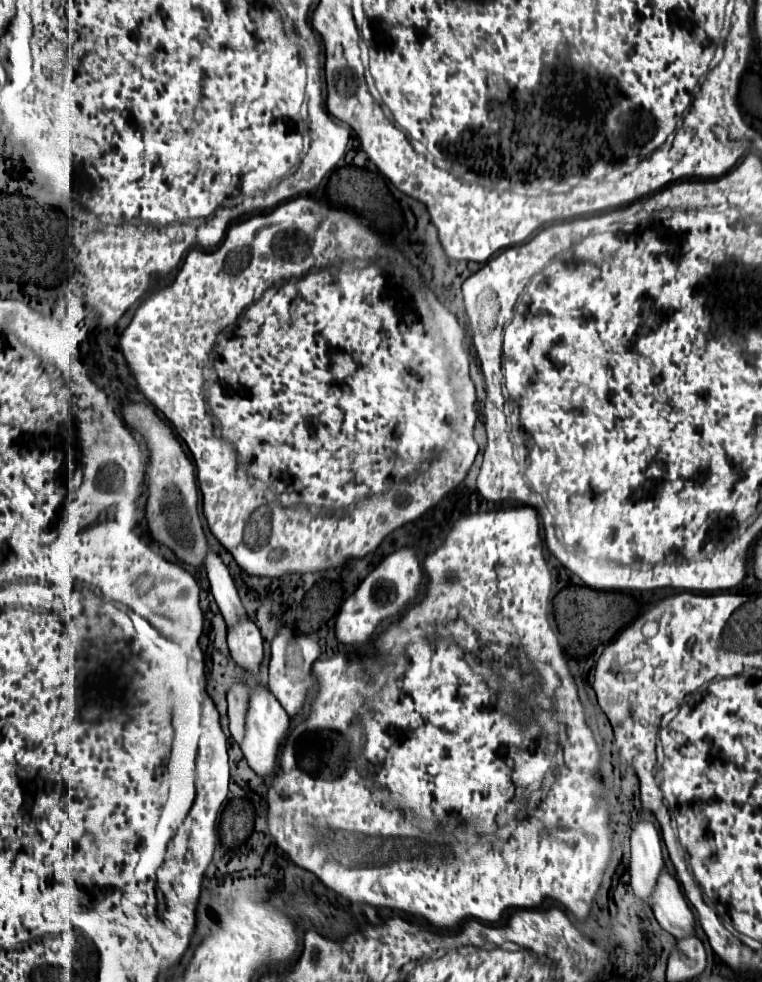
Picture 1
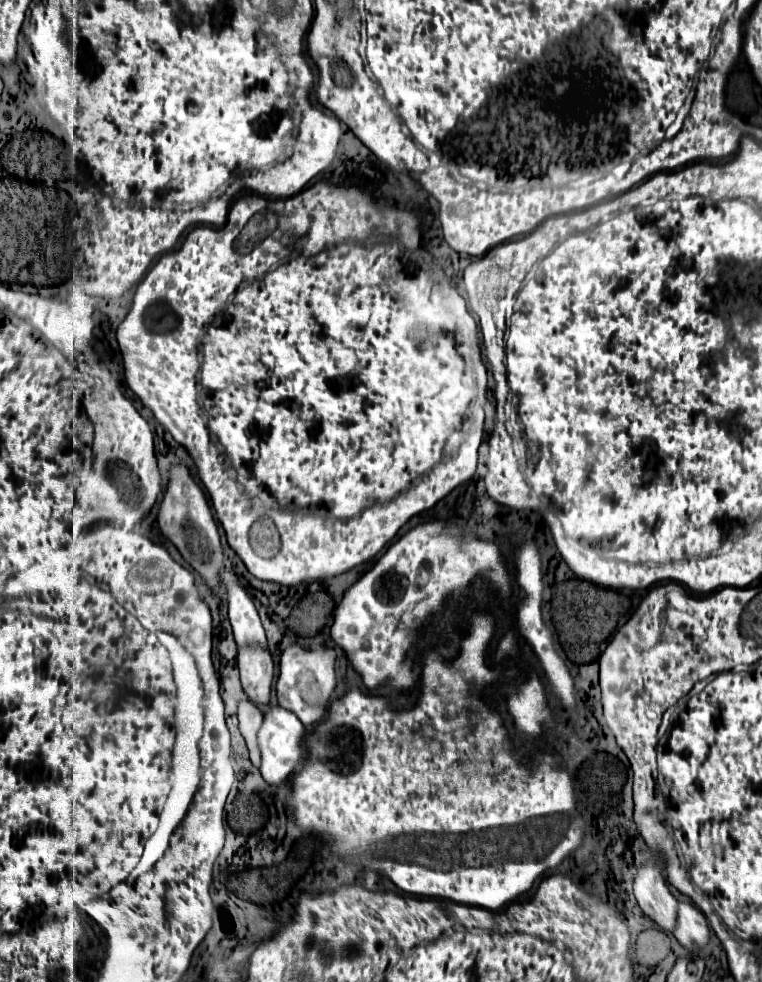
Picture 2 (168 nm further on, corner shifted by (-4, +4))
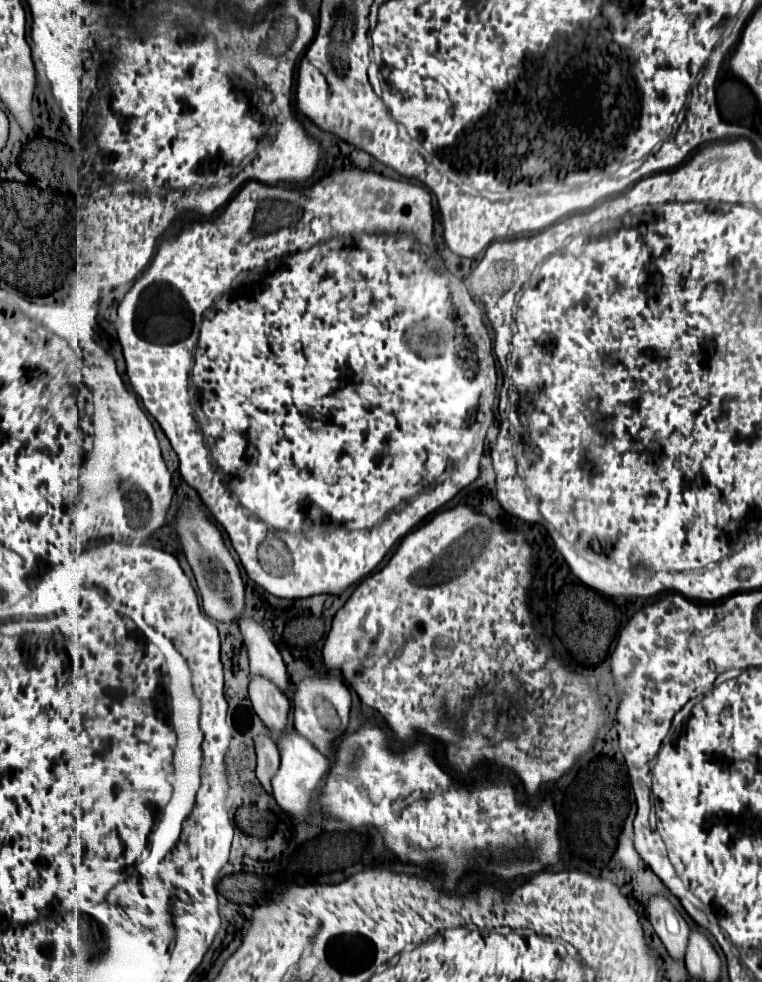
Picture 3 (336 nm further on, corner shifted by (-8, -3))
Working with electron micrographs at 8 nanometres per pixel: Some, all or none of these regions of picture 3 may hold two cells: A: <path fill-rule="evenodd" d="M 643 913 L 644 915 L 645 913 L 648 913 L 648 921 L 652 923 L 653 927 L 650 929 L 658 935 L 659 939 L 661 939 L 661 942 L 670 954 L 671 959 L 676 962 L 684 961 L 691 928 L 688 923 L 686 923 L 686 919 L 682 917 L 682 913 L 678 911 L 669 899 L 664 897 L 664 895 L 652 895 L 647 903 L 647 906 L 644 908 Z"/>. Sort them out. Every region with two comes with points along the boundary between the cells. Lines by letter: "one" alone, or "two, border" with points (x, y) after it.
A: one

